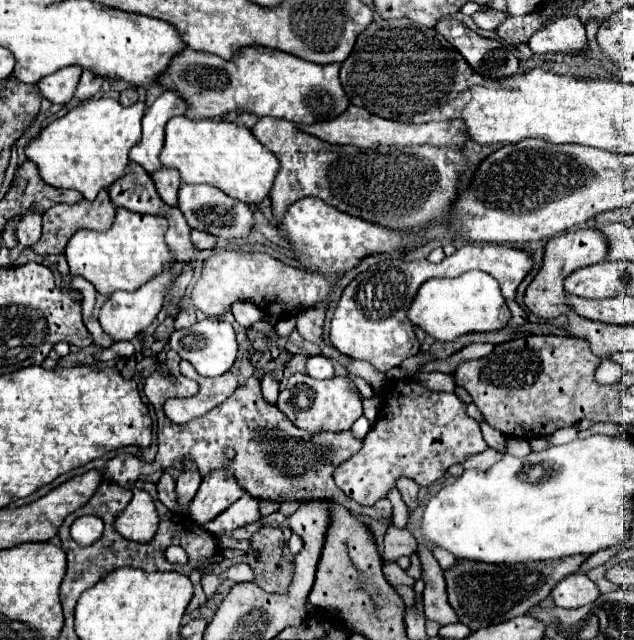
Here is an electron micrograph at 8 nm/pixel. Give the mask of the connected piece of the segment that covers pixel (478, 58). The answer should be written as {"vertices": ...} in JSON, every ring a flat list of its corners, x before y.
{"vertices":[[444,18,436,24,436,30,464,56,470,68,484,78,510,78,522,72,510,46,482,38,462,22]]}

